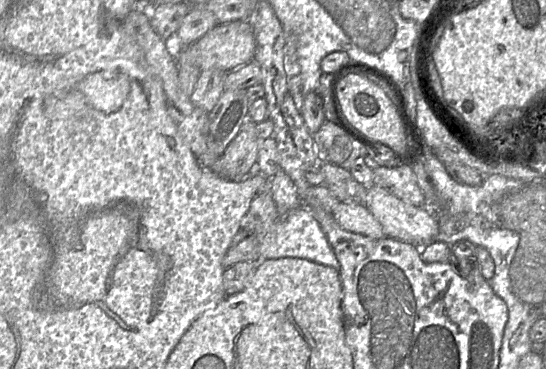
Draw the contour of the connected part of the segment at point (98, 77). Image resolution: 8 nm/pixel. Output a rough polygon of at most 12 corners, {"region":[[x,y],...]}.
{"region":[[118,72],[88,75],[78,84],[88,103],[116,113],[130,85]]}

